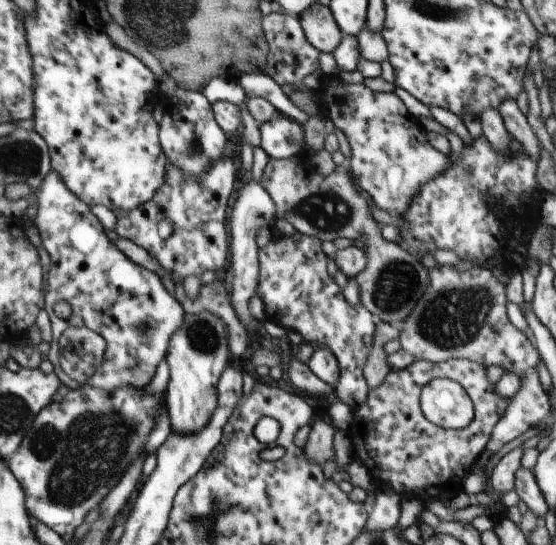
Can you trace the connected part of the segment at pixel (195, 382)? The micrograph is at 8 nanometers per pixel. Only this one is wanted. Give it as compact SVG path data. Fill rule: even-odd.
M210 311L185 314L182 326L171 336L166 353L170 380L163 394L170 428L175 434L196 434L210 422L218 406L217 384L231 359L228 331Z

